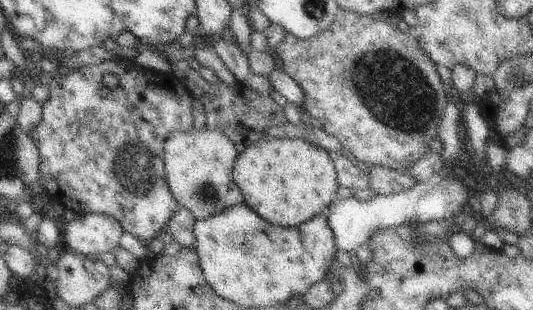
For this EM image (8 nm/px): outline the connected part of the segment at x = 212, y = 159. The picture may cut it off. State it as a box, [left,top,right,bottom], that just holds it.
[164,129,243,220]

